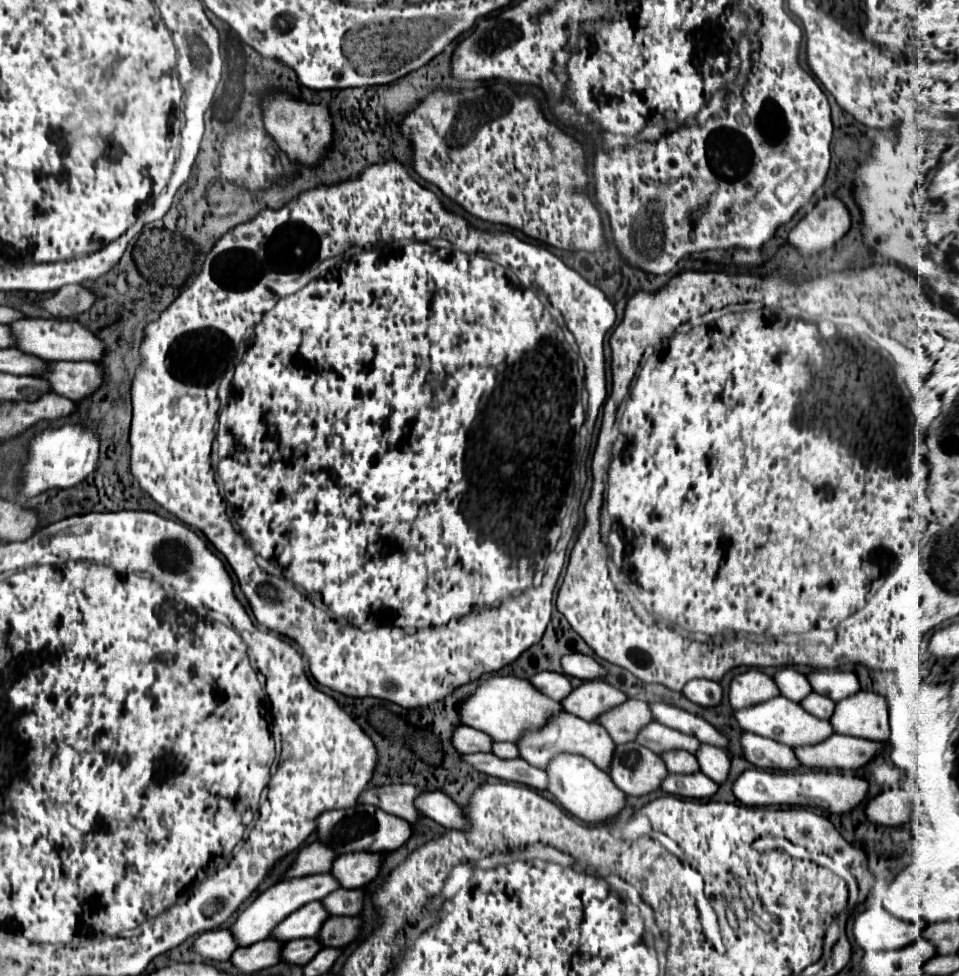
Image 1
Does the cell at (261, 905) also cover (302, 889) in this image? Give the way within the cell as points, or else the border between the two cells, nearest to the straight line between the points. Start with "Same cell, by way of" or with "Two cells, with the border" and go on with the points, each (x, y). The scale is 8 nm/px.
Same cell, by way of (268, 905), (287, 894)

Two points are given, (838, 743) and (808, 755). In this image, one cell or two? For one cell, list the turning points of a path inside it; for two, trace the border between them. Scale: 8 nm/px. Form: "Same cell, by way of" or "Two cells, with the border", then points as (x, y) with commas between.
Same cell, by way of (823, 753)

